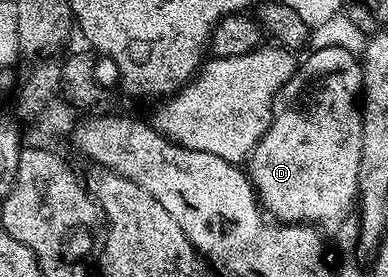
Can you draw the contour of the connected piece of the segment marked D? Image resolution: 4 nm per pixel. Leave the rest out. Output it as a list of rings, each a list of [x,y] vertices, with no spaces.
[[[318,49],[309,55],[309,59],[297,66],[294,75],[274,97],[272,123],[252,150],[246,170],[265,212],[271,218],[281,223],[302,223],[335,229],[353,214],[360,193],[358,165],[362,161],[364,117],[358,96],[362,91],[364,72],[361,60],[346,49]]]

